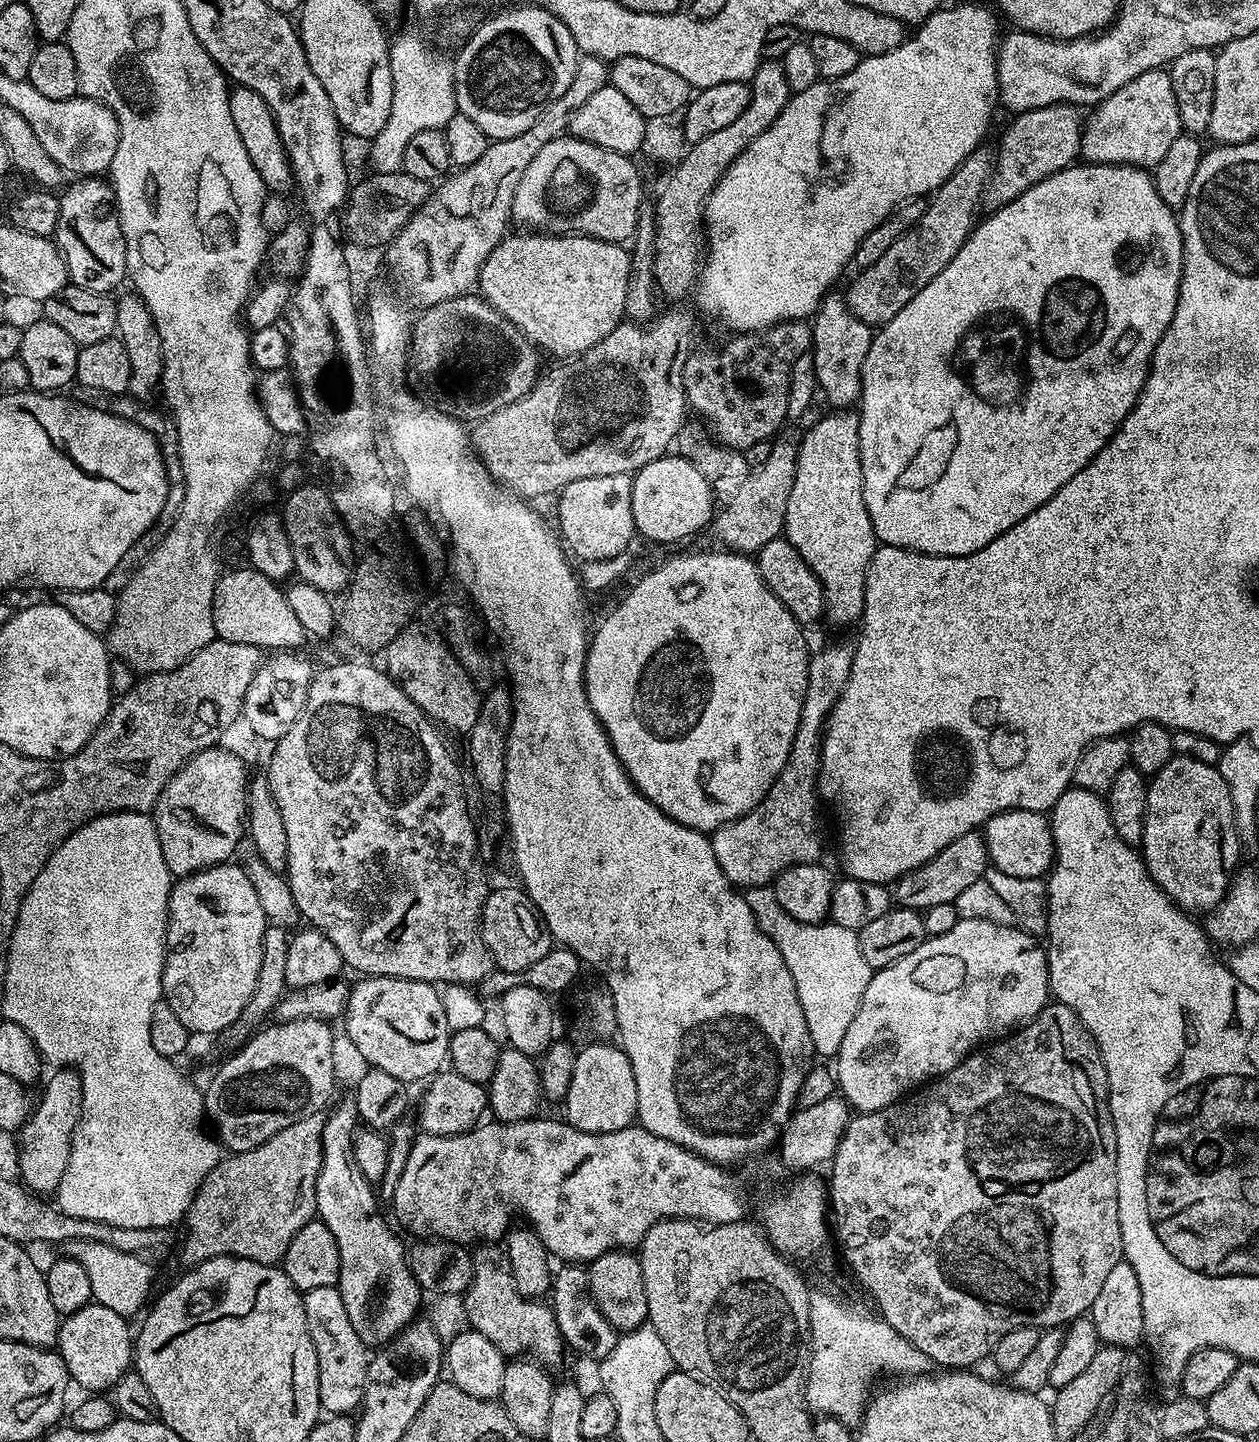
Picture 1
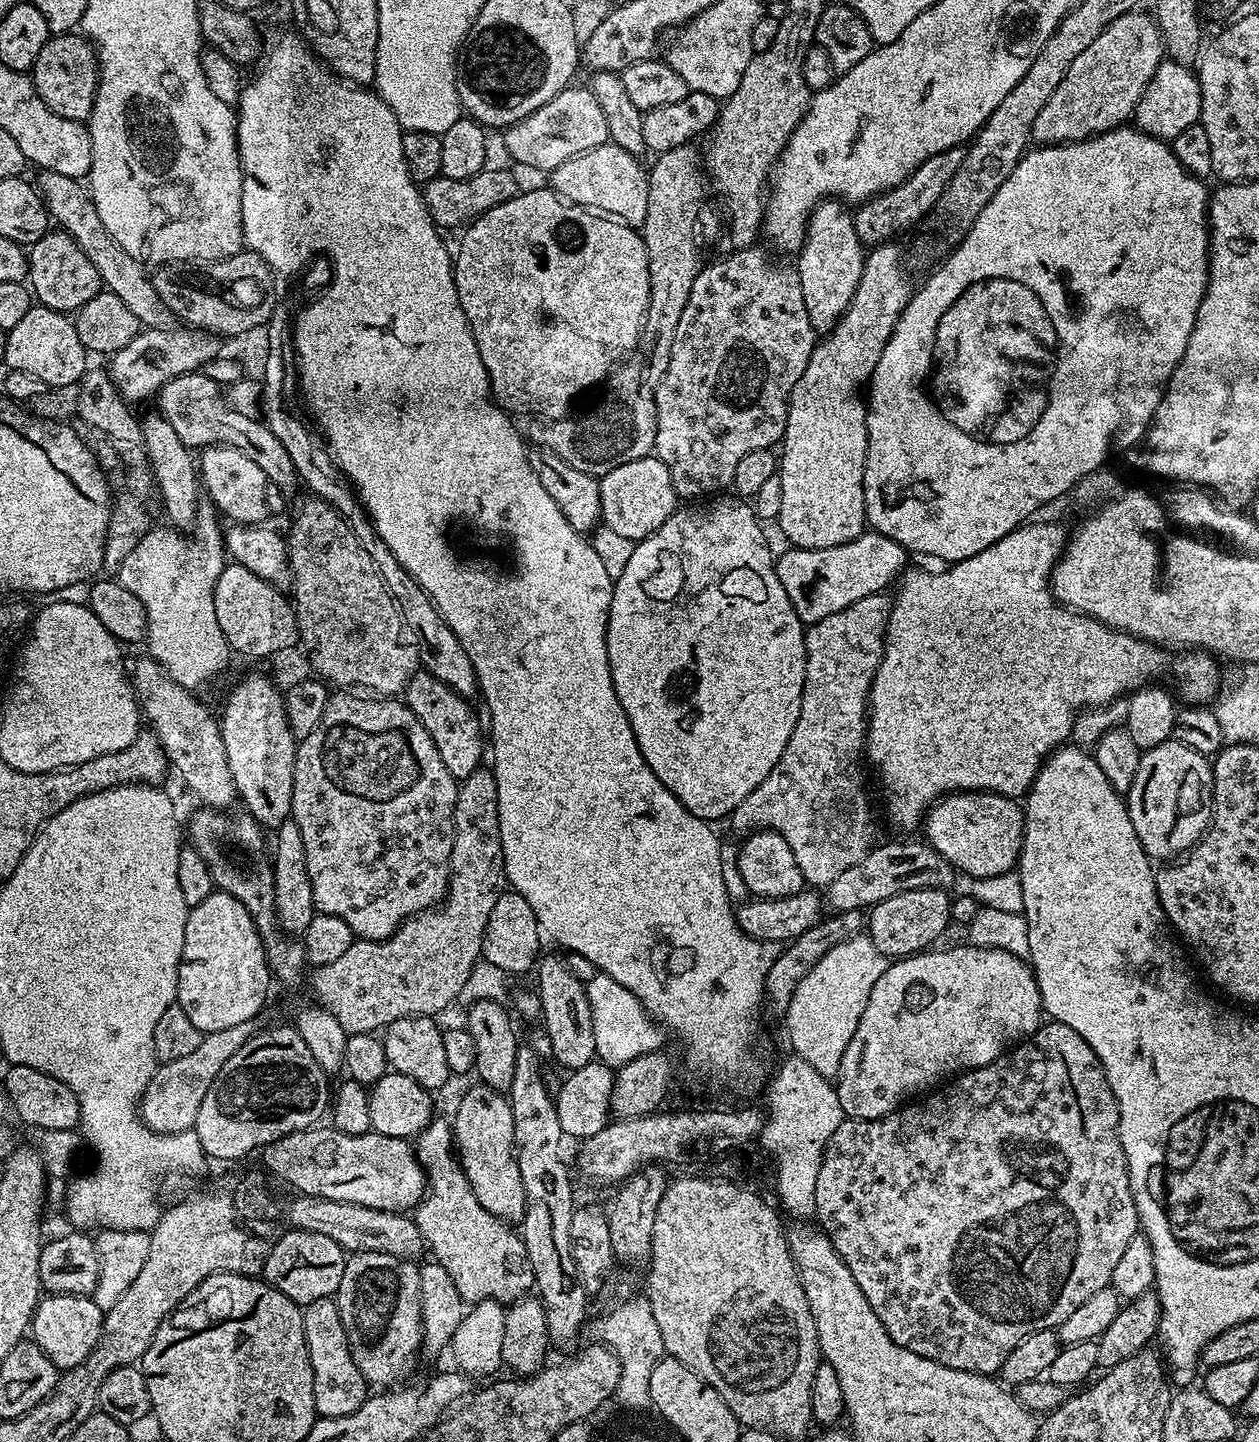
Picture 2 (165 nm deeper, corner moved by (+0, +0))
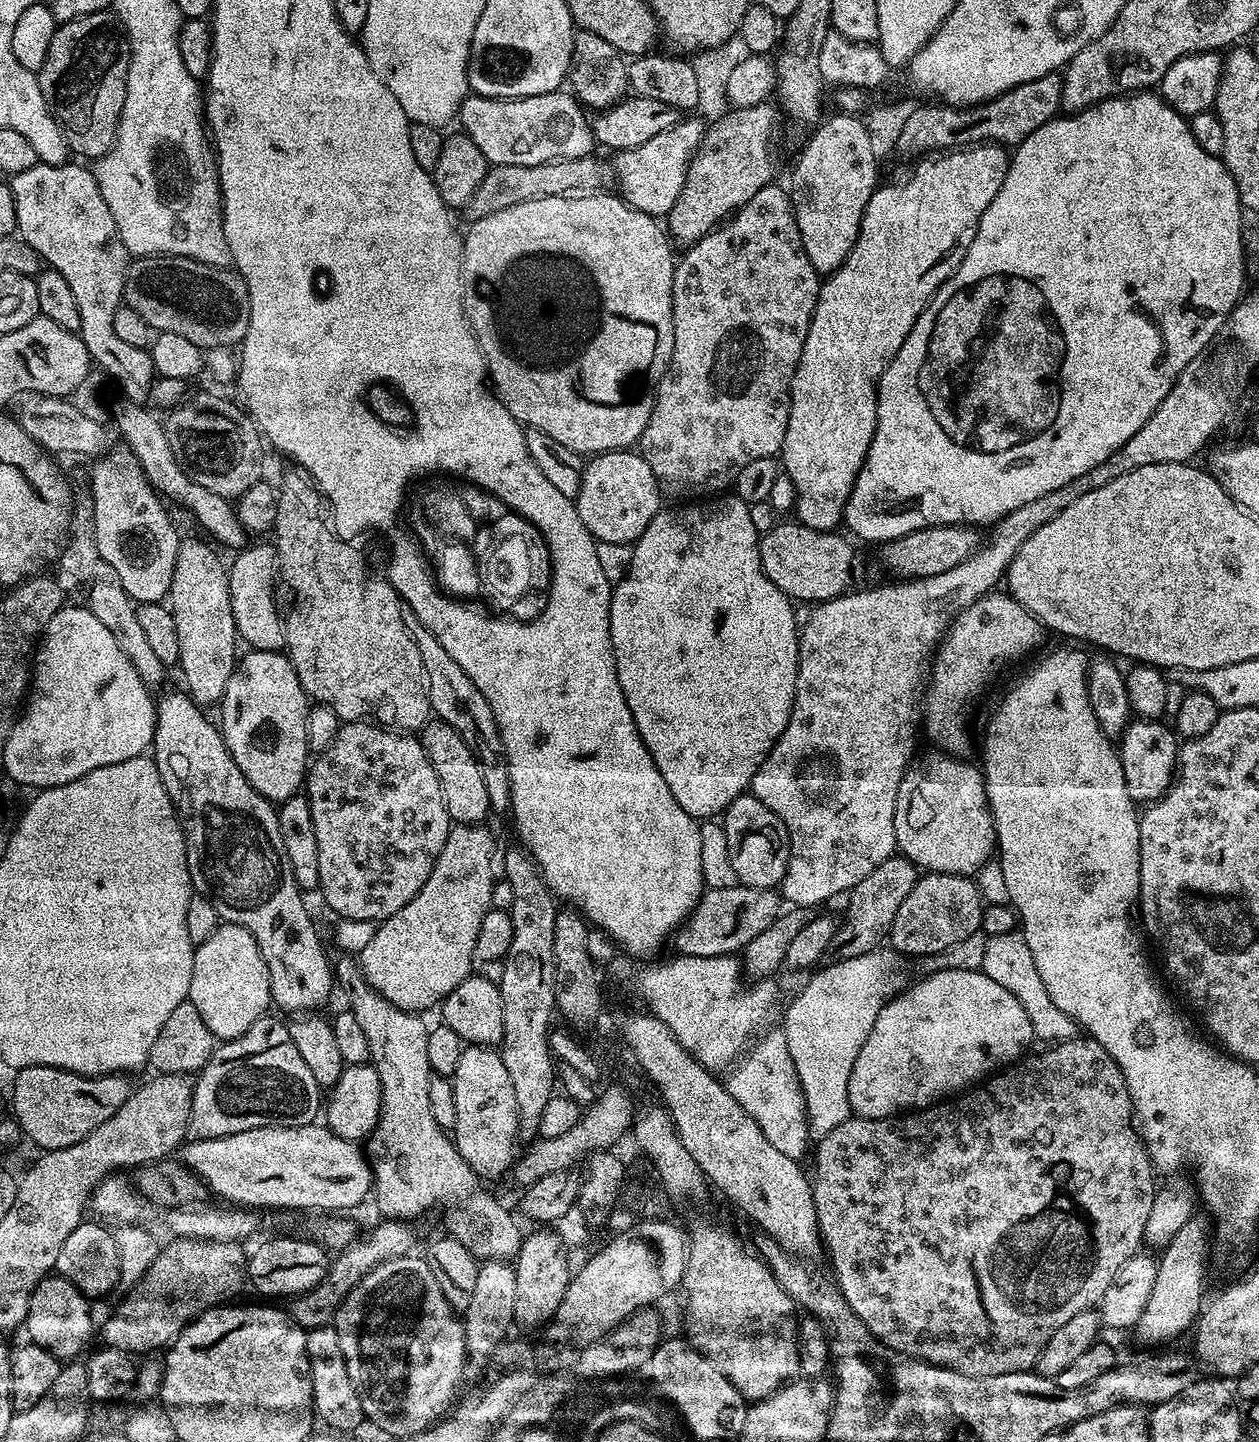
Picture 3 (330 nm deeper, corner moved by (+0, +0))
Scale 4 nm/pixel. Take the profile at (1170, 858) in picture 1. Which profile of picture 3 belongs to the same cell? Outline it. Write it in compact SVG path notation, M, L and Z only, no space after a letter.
M1133 719L1124 729L1123 736L1119 737L1118 751L1122 762L1122 774L1126 778L1126 790L1137 805L1147 806L1153 803L1172 785L1178 759L1178 737L1169 725L1167 728L1160 720Z

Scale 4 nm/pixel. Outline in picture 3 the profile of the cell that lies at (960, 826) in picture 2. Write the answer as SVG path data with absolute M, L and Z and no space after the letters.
M939 750L925 756L917 755L909 763L898 786L898 802L894 810L894 834L899 855L905 856L925 873L941 872L955 876L975 877L983 864L989 863L997 851L996 827L986 798L984 774L979 767L967 764L967 759L957 758Z

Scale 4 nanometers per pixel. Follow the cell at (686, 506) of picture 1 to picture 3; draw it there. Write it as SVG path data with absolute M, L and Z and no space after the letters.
M636 450L601 452L585 463L582 482L574 498L582 526L598 542L632 544L650 526L656 513L661 511L662 493L650 466Z

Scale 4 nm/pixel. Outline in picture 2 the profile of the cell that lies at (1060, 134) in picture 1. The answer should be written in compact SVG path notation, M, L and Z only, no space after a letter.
M1135 10L1122 14L1070 62L1070 70L1058 82L1058 90L1050 94L1050 102L1038 110L1038 118L1034 118L1032 140L1037 145L1073 144L1079 140L1089 140L1092 136L1101 136L1103 132L1113 132L1115 128L1127 125L1133 119L1138 102L1144 93L1144 87L1152 80L1160 61L1165 59L1164 46L1160 28L1151 15L1143 10Z

